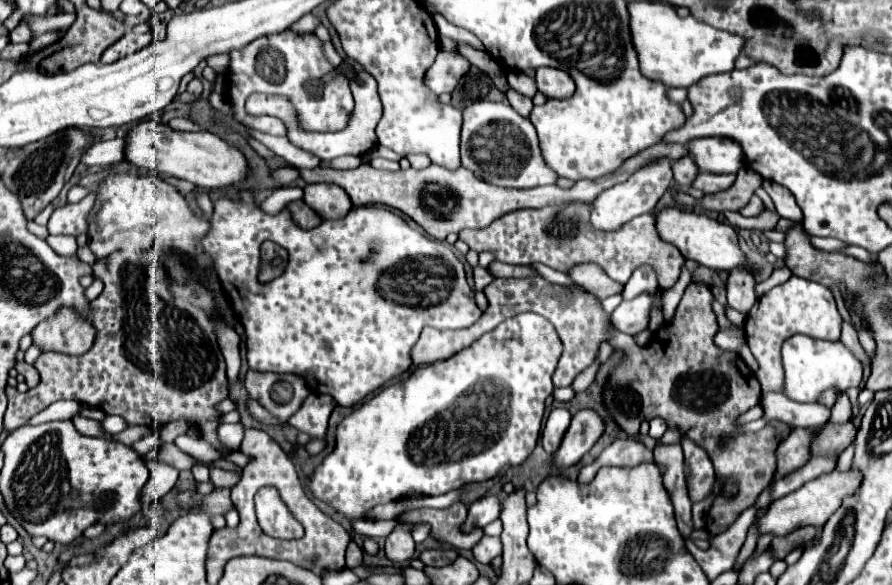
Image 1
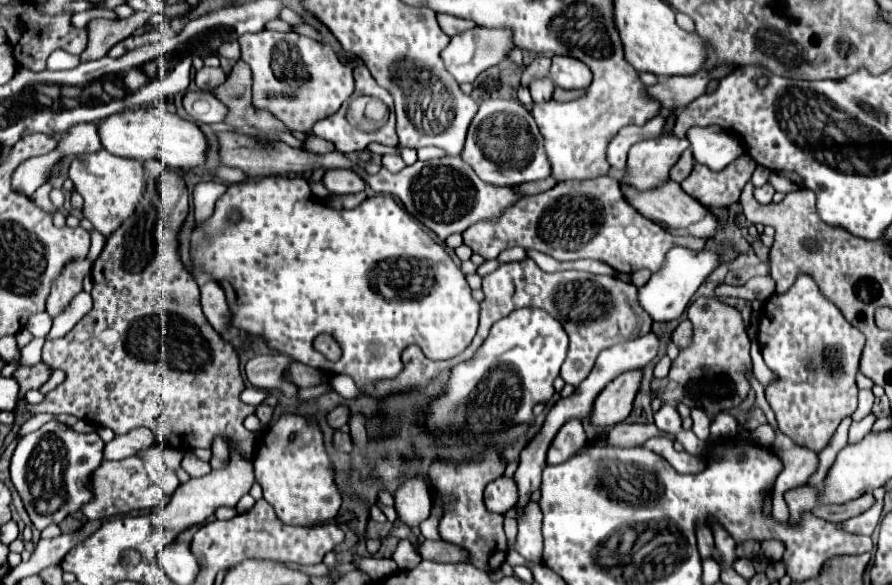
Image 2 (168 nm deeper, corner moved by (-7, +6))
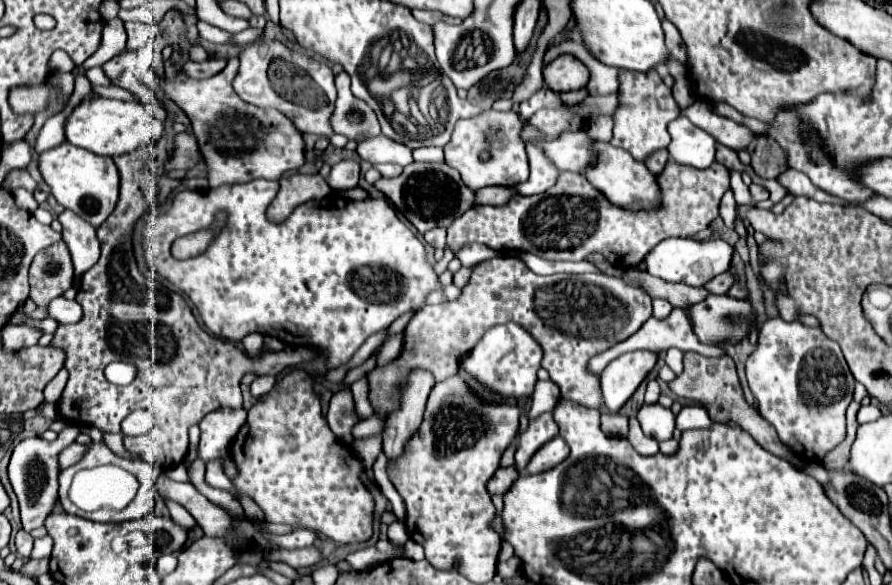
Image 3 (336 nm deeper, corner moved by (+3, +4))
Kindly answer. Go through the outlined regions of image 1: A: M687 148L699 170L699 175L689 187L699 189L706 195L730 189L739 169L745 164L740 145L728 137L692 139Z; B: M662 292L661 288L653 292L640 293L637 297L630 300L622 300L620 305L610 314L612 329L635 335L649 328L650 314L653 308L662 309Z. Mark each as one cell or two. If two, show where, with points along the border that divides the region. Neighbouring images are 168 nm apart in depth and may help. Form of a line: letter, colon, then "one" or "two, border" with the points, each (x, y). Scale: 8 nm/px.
A: two, border (699, 172), (718, 173), (736, 174)
B: one

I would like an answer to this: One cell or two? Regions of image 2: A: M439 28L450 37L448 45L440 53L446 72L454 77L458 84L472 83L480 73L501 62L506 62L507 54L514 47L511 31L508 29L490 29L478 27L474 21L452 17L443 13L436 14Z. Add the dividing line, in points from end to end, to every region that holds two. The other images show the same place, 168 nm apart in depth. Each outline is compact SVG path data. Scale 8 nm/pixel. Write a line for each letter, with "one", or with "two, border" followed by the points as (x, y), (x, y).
A: two, border (477, 27), (458, 32), (450, 38)

